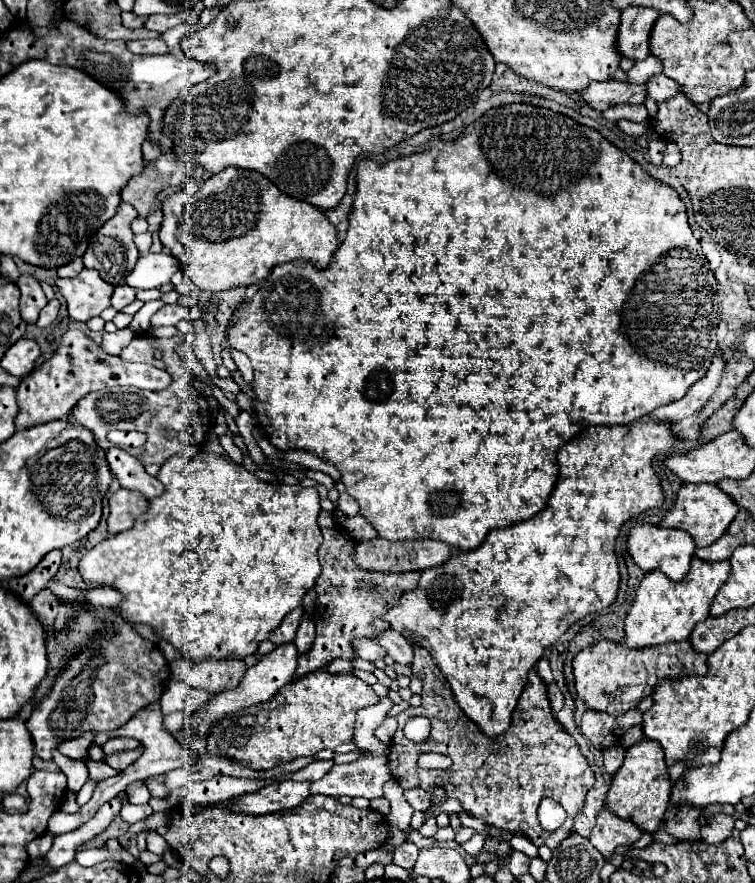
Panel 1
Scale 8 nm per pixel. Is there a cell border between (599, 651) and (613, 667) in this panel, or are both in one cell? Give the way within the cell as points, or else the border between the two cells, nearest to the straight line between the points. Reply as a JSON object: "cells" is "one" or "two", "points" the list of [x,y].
{"cells":"one","points":[[613,666]]}

